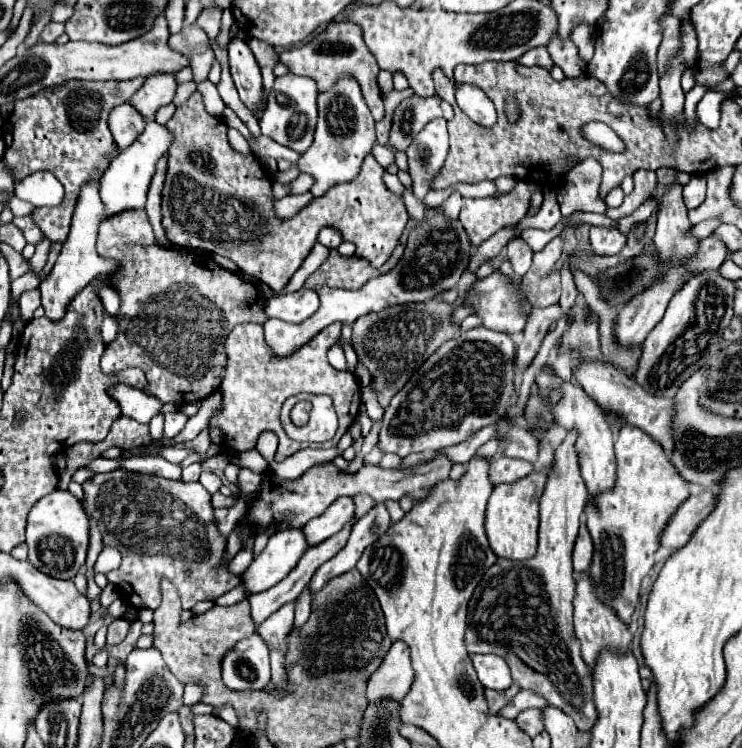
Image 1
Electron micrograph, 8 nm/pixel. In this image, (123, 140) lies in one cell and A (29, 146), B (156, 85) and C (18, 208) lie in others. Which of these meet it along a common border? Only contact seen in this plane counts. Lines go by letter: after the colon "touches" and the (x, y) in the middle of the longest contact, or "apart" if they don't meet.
A: touches (109, 127)
B: touches (137, 112)
C: apart

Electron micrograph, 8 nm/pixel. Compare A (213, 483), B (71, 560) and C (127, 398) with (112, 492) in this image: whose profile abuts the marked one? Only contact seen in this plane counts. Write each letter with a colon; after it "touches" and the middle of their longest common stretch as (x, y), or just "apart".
A: touches (205, 487)
B: touches (85, 510)
C: apart

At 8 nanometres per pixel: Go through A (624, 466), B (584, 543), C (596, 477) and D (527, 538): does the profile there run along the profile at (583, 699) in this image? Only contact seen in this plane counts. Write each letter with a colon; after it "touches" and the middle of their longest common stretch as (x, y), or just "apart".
A: touches (584, 508)
B: touches (574, 544)
C: touches (579, 463)
D: touches (537, 529)

